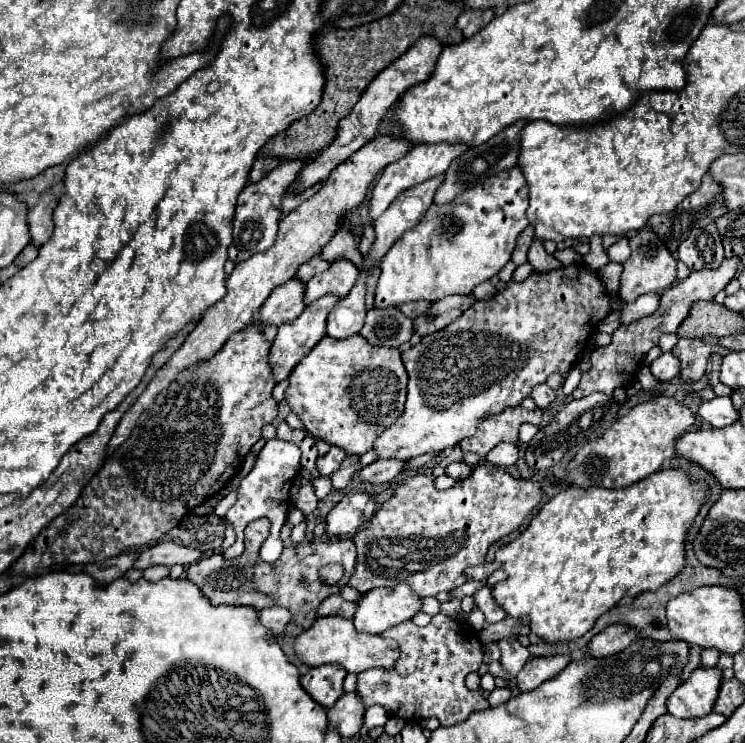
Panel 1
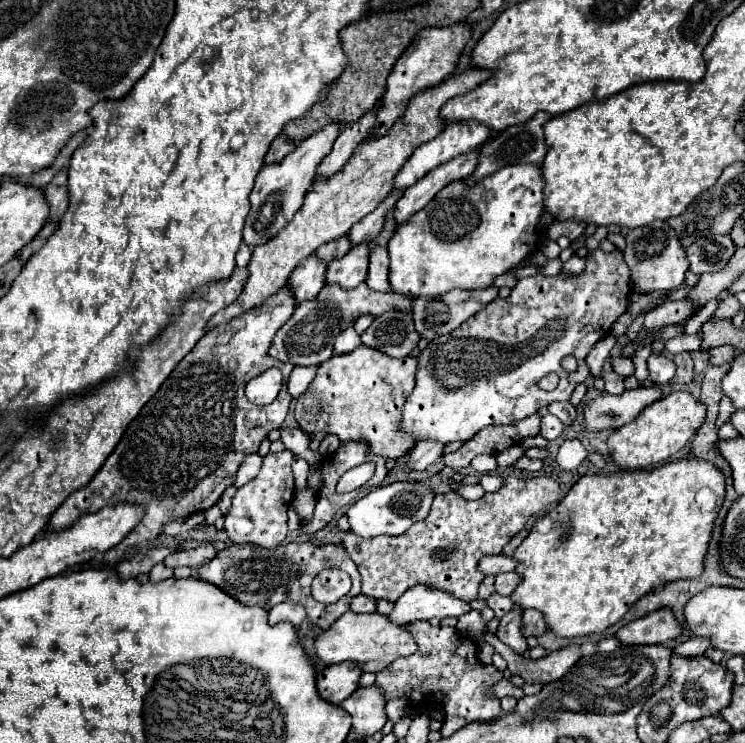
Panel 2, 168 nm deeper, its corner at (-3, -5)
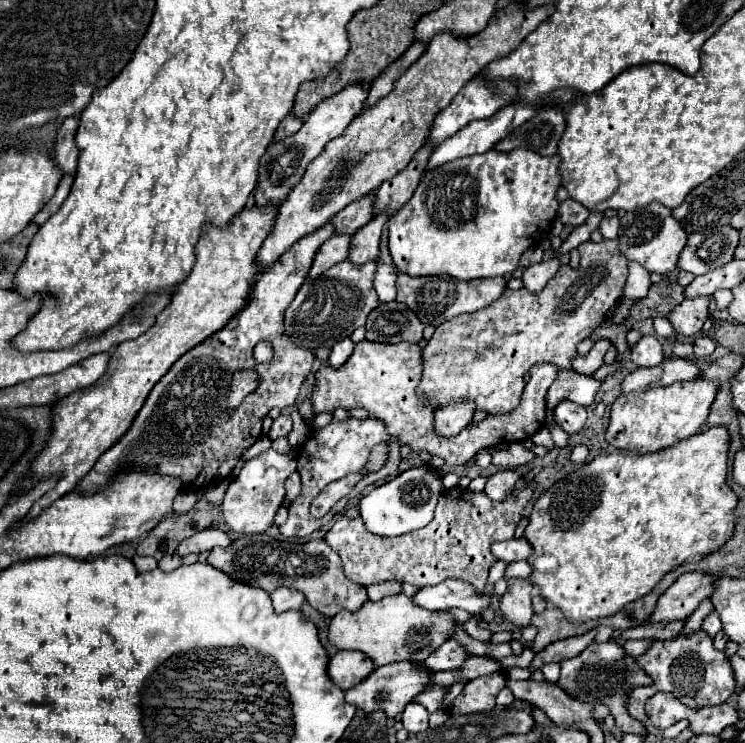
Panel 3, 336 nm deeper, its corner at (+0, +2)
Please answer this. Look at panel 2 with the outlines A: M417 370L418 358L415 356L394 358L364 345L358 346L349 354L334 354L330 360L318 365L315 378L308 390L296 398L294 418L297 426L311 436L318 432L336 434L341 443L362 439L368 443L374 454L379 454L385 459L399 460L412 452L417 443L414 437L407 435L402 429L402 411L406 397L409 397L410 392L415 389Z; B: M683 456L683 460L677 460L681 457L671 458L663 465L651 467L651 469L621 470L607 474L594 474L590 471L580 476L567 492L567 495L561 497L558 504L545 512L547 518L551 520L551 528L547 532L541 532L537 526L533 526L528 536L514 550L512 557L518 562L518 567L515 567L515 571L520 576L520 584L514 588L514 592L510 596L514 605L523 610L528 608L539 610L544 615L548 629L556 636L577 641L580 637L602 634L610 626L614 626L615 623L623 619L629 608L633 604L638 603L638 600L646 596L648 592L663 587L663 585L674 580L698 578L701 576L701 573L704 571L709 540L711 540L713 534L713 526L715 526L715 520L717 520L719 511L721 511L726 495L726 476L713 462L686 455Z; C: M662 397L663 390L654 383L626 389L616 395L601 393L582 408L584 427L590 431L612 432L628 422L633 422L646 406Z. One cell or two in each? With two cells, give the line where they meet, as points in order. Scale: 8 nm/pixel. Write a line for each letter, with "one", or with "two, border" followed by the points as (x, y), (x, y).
A: one
B: one
C: one

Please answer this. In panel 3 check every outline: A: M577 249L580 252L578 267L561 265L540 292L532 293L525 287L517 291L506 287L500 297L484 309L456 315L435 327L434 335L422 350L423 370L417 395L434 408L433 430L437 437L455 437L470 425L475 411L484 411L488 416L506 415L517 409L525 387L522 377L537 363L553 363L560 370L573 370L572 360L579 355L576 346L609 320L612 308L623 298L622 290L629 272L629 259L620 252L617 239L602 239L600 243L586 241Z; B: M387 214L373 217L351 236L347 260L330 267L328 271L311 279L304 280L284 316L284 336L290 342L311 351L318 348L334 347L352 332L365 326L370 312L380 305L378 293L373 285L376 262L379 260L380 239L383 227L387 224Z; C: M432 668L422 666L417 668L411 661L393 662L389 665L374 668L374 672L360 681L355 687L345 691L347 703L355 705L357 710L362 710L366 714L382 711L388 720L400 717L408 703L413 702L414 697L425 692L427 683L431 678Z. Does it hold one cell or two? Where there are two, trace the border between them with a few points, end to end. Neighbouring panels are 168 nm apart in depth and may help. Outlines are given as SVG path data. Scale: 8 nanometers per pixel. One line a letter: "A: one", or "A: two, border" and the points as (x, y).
A: two, border (434, 410), (457, 401), (469, 401), (472, 404), (473, 411)
B: two, border (347, 260), (358, 265), (369, 260), (375, 263)
C: one

